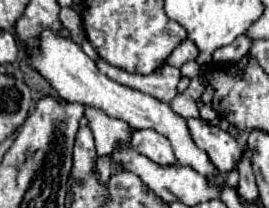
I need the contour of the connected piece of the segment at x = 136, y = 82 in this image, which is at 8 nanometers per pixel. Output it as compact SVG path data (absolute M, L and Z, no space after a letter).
M98 58L96 60L96 66L102 74L106 74L108 78L124 84L124 86L130 86L130 88L136 88L136 90L142 90L154 98L158 98L160 102L170 102L178 92L176 92L176 86L182 78L180 74L180 68L174 68L170 64L164 64L160 66L156 72L148 74L148 76L140 76L140 74L128 74L120 68L114 68L110 66L106 60Z

